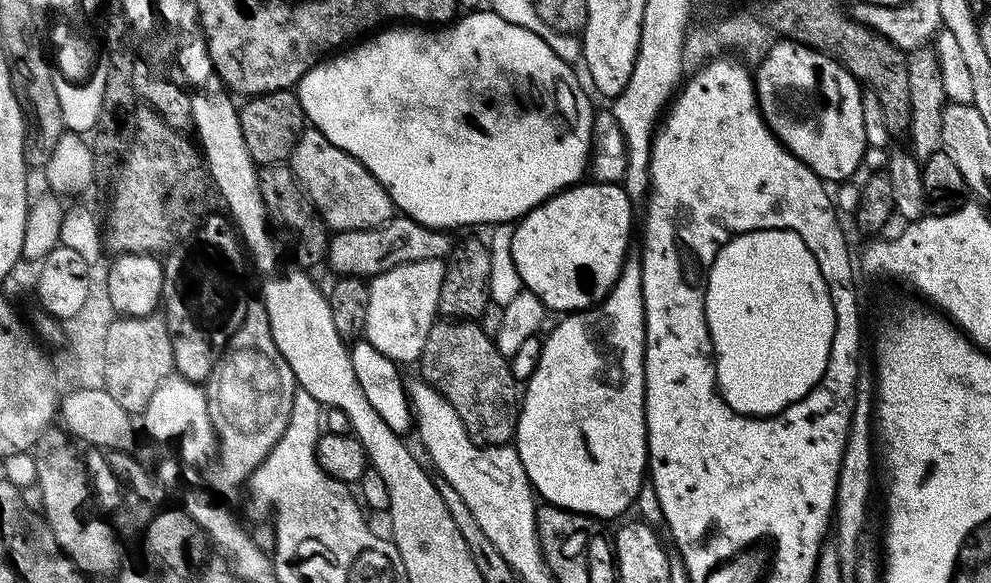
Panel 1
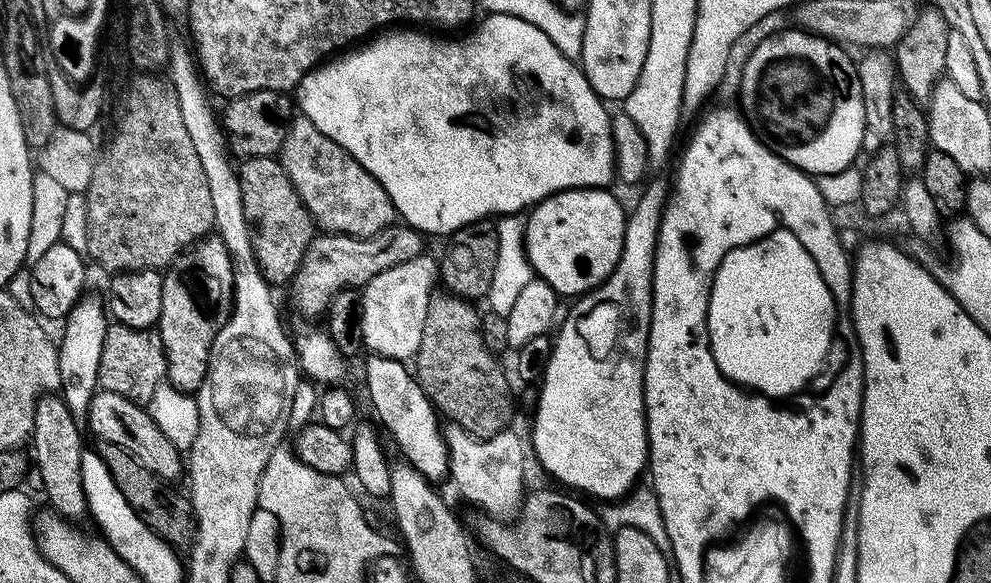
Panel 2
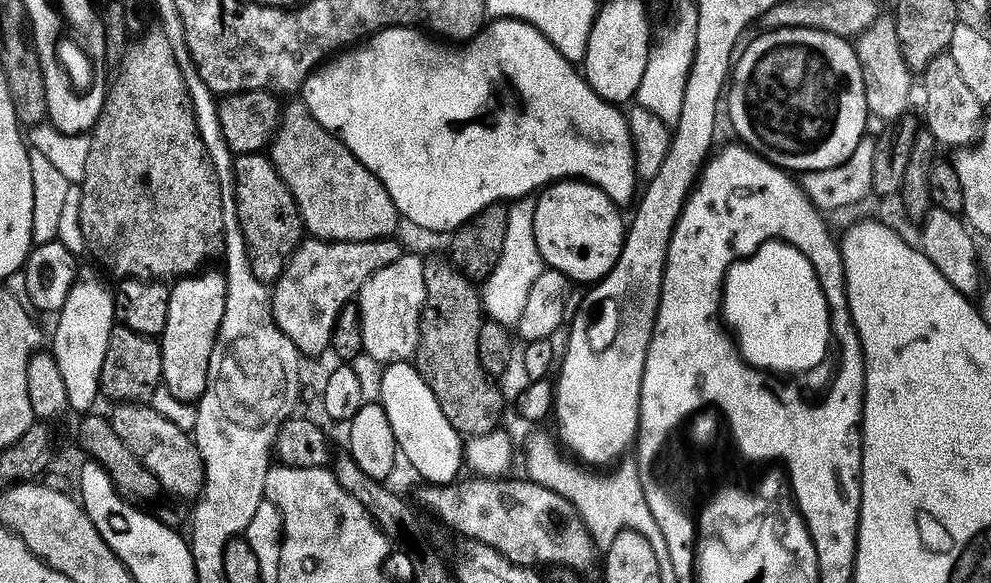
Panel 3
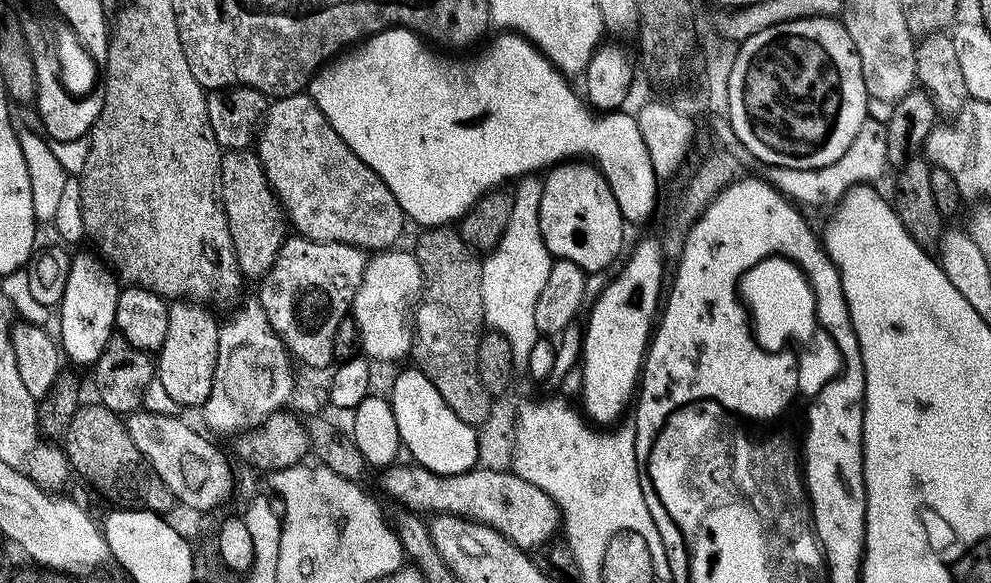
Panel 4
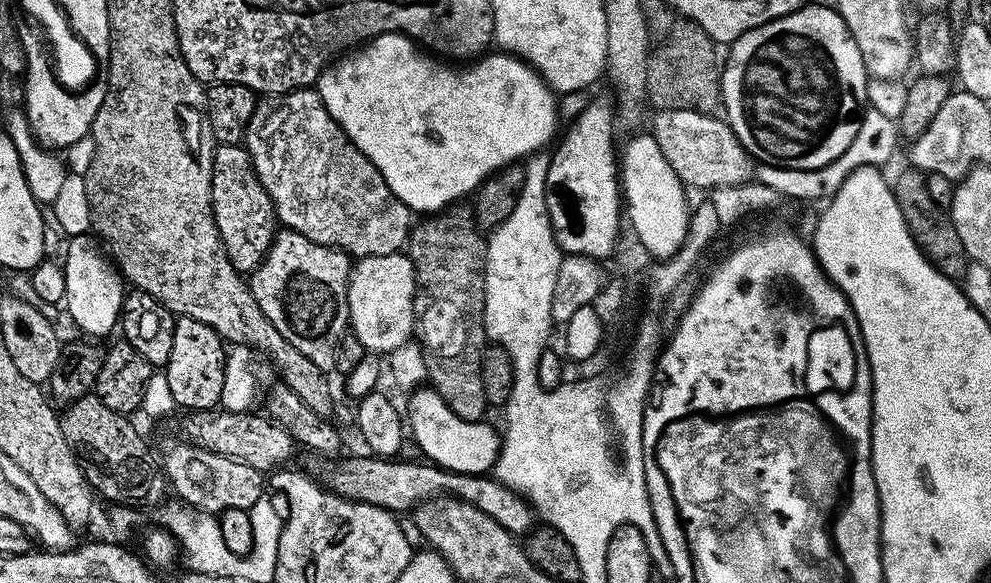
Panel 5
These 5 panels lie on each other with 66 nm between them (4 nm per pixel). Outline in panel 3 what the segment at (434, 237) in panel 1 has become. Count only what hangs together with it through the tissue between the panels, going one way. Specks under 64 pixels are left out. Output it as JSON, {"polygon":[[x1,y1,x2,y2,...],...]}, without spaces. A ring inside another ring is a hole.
{"polygon":[[396,238,366,242,301,240,284,272,270,288,277,326,305,357,327,353,340,311,359,297,360,288,374,273,382,270,382,266,390,266,390,262,398,262,401,254,402,248]]}

